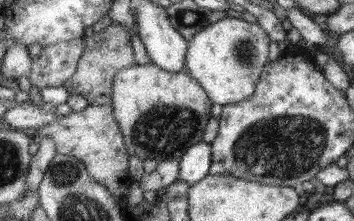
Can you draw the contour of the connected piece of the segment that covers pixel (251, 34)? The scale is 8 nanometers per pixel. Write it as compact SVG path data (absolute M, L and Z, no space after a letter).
M235 17L222 20L197 32L185 56L188 75L207 92L213 104L236 104L251 98L268 64L270 40L258 22L250 23Z

